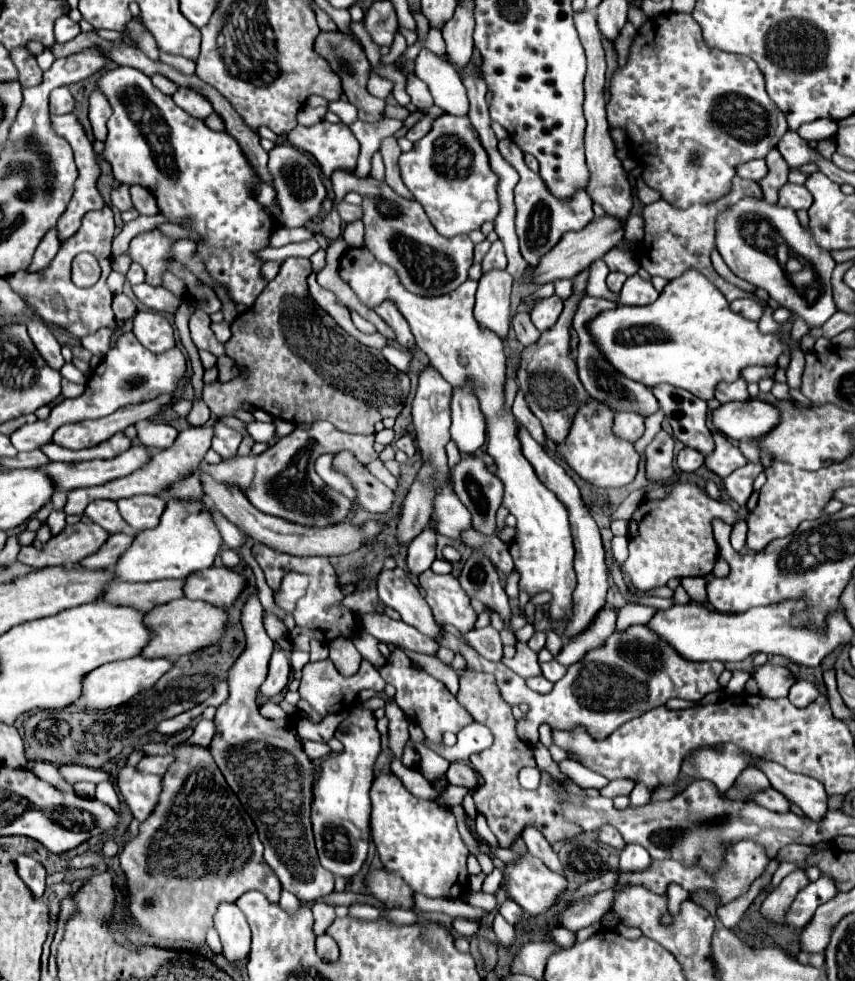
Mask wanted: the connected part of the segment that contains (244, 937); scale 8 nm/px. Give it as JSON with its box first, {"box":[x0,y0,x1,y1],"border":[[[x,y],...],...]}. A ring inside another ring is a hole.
{"box":[215,902,251,962],"border":[[[221,902],[215,912],[215,928],[219,932],[223,954],[235,962],[243,960],[249,954],[251,932],[245,920],[245,914],[235,902]]]}

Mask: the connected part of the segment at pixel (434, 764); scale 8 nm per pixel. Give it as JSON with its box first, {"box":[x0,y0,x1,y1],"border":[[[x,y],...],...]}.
{"box":[409,722,449,780],"border":[[[411,722],[409,725],[409,733],[417,733],[417,752],[419,752],[419,756],[421,756],[421,770],[425,772],[425,778],[429,780],[429,778],[433,778],[433,776],[437,776],[437,774],[441,774],[441,772],[445,772],[447,770],[447,766],[449,766],[449,762],[445,760],[445,758],[441,758],[439,754],[433,754],[433,750],[429,752],[425,745],[422,743],[425,735],[423,731],[415,722]]]}

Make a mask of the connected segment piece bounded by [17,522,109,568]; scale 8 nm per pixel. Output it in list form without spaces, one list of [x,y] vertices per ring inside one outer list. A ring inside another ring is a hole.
[[[77,522],[73,526],[65,526],[63,532],[45,542],[41,550],[35,548],[33,544],[23,546],[17,558],[37,568],[75,564],[81,558],[93,554],[93,550],[97,550],[97,546],[105,542],[105,538],[109,538],[109,534],[101,530],[101,526]]]

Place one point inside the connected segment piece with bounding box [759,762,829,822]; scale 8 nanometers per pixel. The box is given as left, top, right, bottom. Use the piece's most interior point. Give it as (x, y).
(808, 794)

